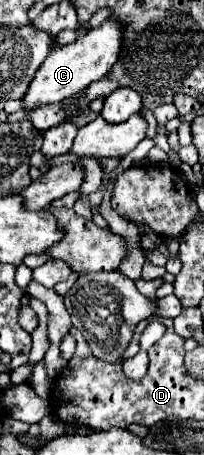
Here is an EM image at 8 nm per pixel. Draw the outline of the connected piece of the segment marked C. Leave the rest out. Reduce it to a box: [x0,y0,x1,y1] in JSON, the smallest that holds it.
[22,20,122,110]

